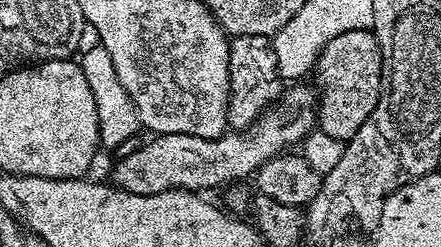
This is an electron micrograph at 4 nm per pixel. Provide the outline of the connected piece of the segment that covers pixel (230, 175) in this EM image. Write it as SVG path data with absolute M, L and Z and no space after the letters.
M295 82L292 86L284 87L282 94L279 96L278 100L275 101L274 104L268 104L266 108L263 109L263 112L255 121L251 123L245 129L245 131L240 134L238 131L231 130L226 134L219 136L215 140L210 140L209 138L197 138L193 134L155 134L150 137L151 141L148 144L143 144L140 148L132 147L130 151L131 153L128 156L123 156L119 161L115 164L115 169L111 172L111 177L109 177L110 183L114 185L116 188L122 188L123 191L128 192L129 194L141 194L142 196L152 196L153 194L161 194L162 192L172 192L174 188L181 188L185 192L193 192L196 194L206 193L206 188L219 188L222 189L224 186L229 186L234 182L243 182L247 179L254 177L255 173L259 171L260 166L265 162L269 162L275 156L282 156L288 150L294 149L291 148L294 146L302 145L303 141L307 139L308 136L311 135L312 132L316 131L317 128L317 92L314 87L310 83L307 84L299 84L303 82Z

